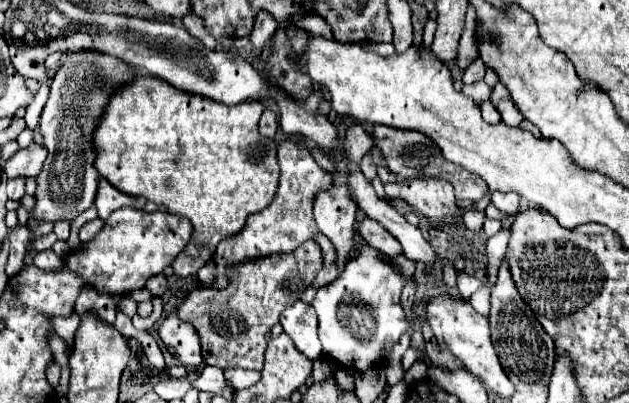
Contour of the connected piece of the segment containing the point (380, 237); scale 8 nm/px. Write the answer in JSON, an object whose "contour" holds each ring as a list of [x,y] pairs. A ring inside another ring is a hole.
{"contour":[[[365,218],[365,220],[361,222],[359,230],[361,230],[361,236],[365,238],[365,242],[367,242],[369,246],[373,246],[375,250],[383,252],[385,256],[395,258],[395,256],[403,254],[401,244],[399,244],[399,242],[381,226],[381,224],[373,222],[371,218]]]}

